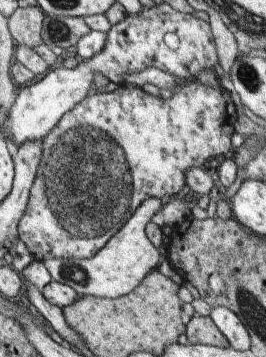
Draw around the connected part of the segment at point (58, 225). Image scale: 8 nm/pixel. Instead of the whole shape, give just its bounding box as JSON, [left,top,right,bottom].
[17,80,236,262]

